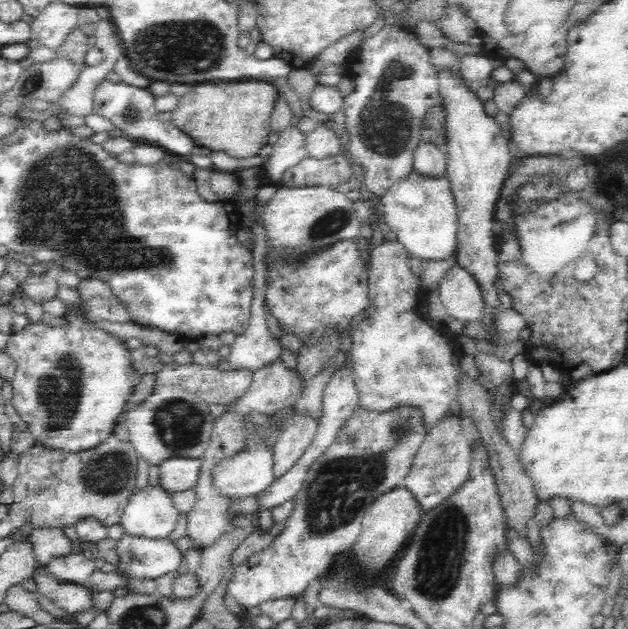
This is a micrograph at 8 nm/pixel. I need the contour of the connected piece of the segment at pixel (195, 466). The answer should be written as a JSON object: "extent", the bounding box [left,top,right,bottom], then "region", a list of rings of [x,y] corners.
{"extent":[157,456,203,492],"region":[[[176,456],[160,460],[157,466],[160,468],[159,485],[168,492],[178,492],[196,486],[203,462],[200,459]]]}

